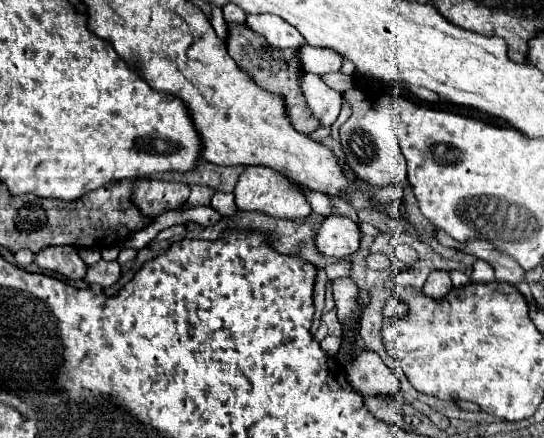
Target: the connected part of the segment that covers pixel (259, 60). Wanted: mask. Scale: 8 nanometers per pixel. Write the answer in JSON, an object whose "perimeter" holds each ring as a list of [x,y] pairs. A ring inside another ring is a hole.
{"perimeter":[[[245,23],[243,25],[229,25],[227,31],[227,51],[229,55],[237,61],[241,69],[251,73],[255,81],[259,81],[261,87],[267,87],[273,93],[281,93],[287,103],[287,113],[293,121],[293,127],[301,133],[313,133],[321,127],[321,123],[313,117],[313,113],[307,107],[307,101],[303,97],[303,91],[299,86],[299,79],[302,74],[301,62],[299,59],[299,50],[295,49],[273,49],[261,35],[257,35],[253,29],[249,29]],[[298,64],[298,71],[297,68]]]}

